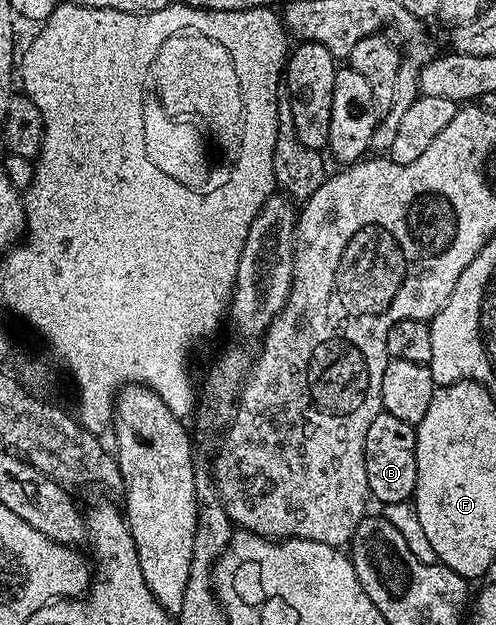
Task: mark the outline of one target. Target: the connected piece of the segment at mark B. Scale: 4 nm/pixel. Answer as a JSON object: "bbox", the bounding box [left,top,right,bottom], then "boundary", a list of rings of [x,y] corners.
{"bbox":[364,412,416,504],"boundary":[[[385,412],[378,414],[368,427],[368,436],[364,436],[364,468],[368,472],[368,488],[371,495],[379,498],[382,504],[405,502],[413,499],[416,488],[416,430],[404,420]]]}

